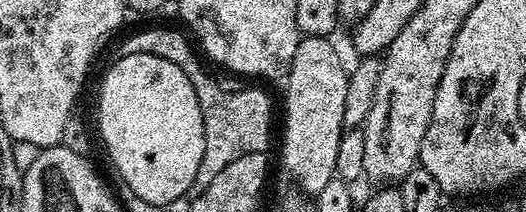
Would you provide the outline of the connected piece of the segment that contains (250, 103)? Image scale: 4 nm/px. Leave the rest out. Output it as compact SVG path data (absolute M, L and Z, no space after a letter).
M146 28L143 32L134 32L130 37L125 37L121 43L122 52L152 54L156 58L172 62L172 66L180 66L180 70L188 74L188 82L192 82L192 90L196 90L200 114L204 118L204 158L200 158L200 170L196 170L193 187L193 191L199 193L208 189L212 178L236 158L269 149L270 119L274 112L270 109L270 96L262 88L221 88L206 73L205 66L198 61L199 53L195 45L190 45L186 41L187 33L182 32L177 32L174 28Z

